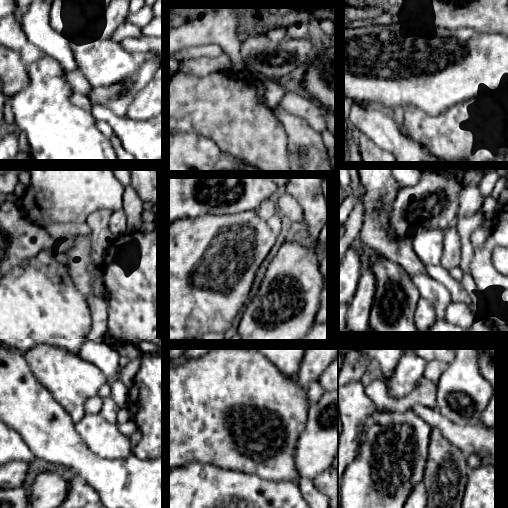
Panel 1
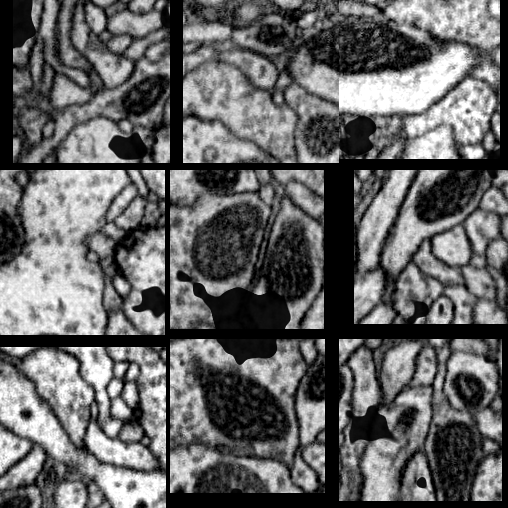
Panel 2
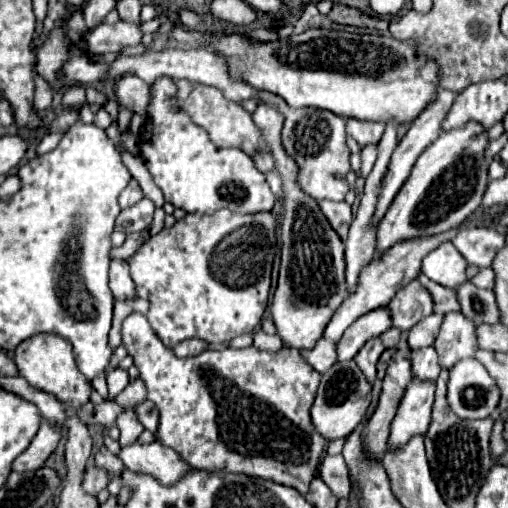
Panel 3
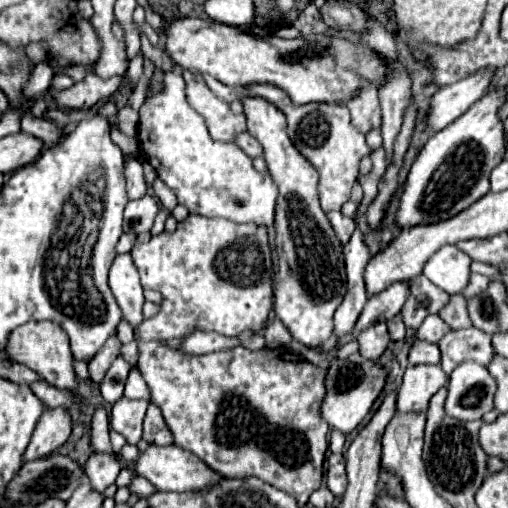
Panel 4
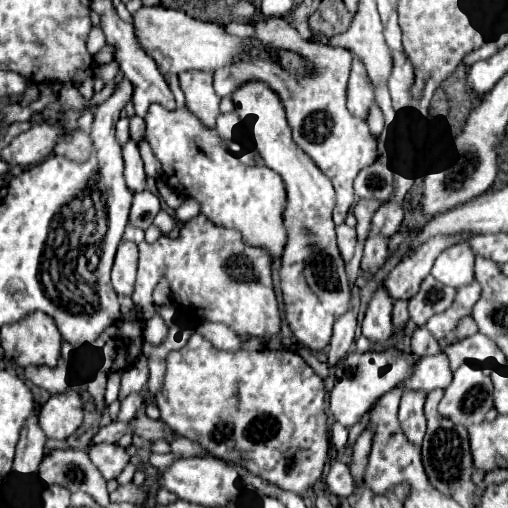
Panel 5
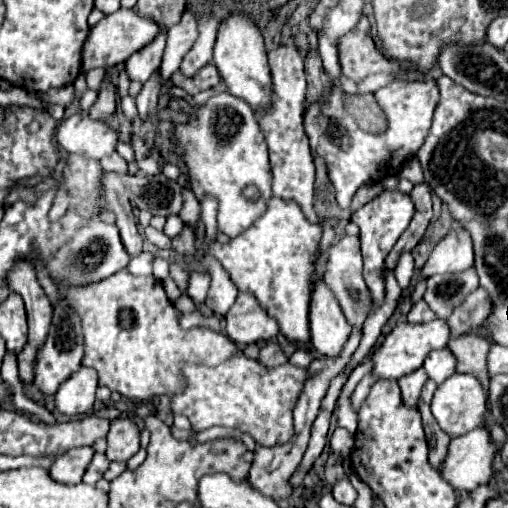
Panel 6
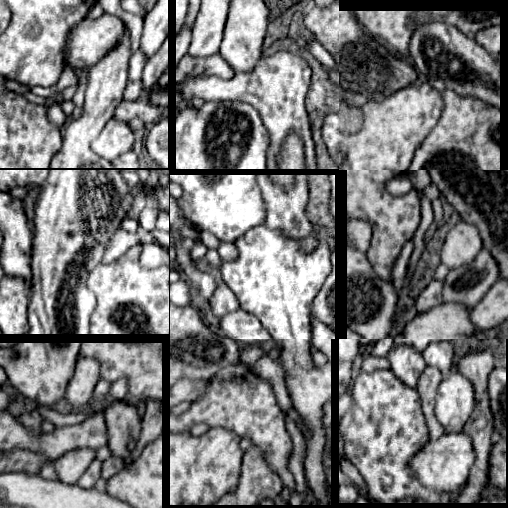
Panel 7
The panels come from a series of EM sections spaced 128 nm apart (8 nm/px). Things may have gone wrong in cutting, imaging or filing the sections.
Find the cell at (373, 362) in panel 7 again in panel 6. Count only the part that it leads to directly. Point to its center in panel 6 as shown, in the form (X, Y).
(362, 390)

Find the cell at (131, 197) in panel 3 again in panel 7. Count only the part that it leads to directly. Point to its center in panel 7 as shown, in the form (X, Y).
(161, 59)

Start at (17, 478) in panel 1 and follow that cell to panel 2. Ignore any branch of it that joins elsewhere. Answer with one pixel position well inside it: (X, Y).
(25, 472)

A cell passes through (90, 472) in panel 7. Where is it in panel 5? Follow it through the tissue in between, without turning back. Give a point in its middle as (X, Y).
(72, 469)

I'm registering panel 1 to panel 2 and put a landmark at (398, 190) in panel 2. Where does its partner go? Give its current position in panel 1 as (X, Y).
(384, 197)

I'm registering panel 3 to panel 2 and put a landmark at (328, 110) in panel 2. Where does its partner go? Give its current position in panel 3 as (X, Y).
(315, 117)

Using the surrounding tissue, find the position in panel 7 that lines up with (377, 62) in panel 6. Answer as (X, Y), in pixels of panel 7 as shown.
(369, 72)

